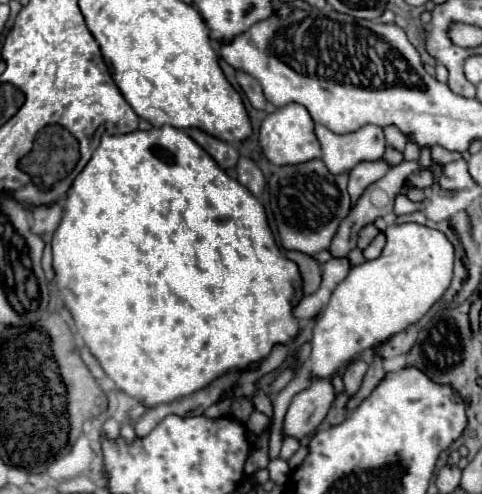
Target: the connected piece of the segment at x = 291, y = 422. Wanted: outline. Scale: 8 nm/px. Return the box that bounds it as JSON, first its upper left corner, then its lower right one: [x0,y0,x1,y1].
[282,379,334,439]

